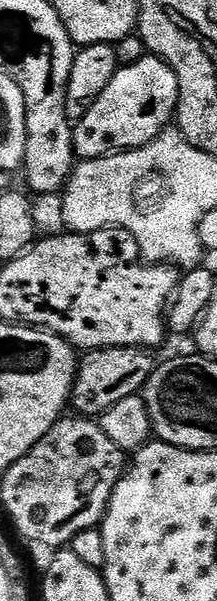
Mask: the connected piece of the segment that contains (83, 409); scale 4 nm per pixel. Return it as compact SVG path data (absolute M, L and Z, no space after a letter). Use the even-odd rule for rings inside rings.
M107 346L104 350L87 351L79 359L72 385L70 406L77 415L99 416L114 408L118 400L140 394L154 369L147 349L138 346Z

